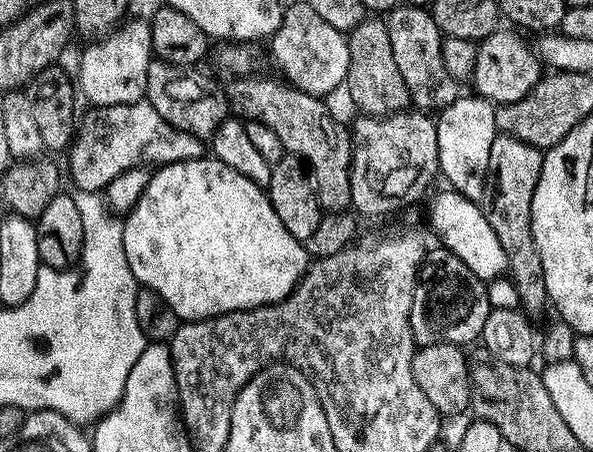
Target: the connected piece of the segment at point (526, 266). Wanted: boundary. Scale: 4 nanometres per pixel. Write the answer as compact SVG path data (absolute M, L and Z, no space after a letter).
M498 134L490 147L489 170L485 178L483 207L490 222L490 230L498 234L498 243L506 250L507 275L517 288L520 308L529 317L537 318L549 307L548 291L542 274L542 258L534 242L532 203L538 178L542 174L544 152L513 136Z

